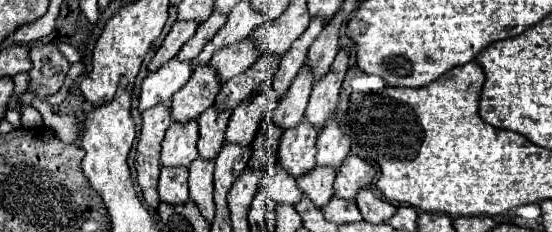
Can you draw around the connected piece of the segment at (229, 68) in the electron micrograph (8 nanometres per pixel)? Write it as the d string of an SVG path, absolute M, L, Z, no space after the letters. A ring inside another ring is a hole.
M243 40L241 44L235 44L233 48L223 48L213 56L209 66L217 72L217 78L221 84L231 80L233 76L243 74L251 64L255 64L257 52L251 44L251 40Z

